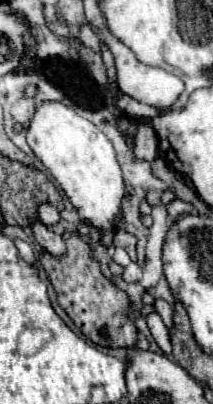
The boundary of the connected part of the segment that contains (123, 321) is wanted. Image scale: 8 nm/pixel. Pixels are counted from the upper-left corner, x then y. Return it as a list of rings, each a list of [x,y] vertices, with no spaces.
[[[66,231],[62,235],[68,251],[62,257],[42,251],[40,263],[52,281],[60,307],[70,315],[76,327],[100,347],[134,347],[136,345],[136,325],[130,317],[130,297],[126,291],[116,289],[116,285],[106,279],[100,271],[100,263],[92,259],[90,245],[82,239],[78,231]]]

